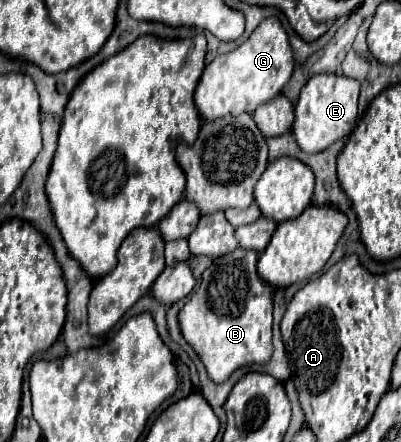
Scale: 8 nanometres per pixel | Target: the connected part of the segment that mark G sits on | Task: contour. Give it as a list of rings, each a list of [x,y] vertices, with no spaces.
[[[270,16],[242,42],[234,52],[214,58],[202,72],[194,92],[194,104],[204,120],[216,120],[222,116],[238,116],[242,112],[252,114],[260,104],[272,100],[282,92],[294,70],[294,56],[280,20]]]

